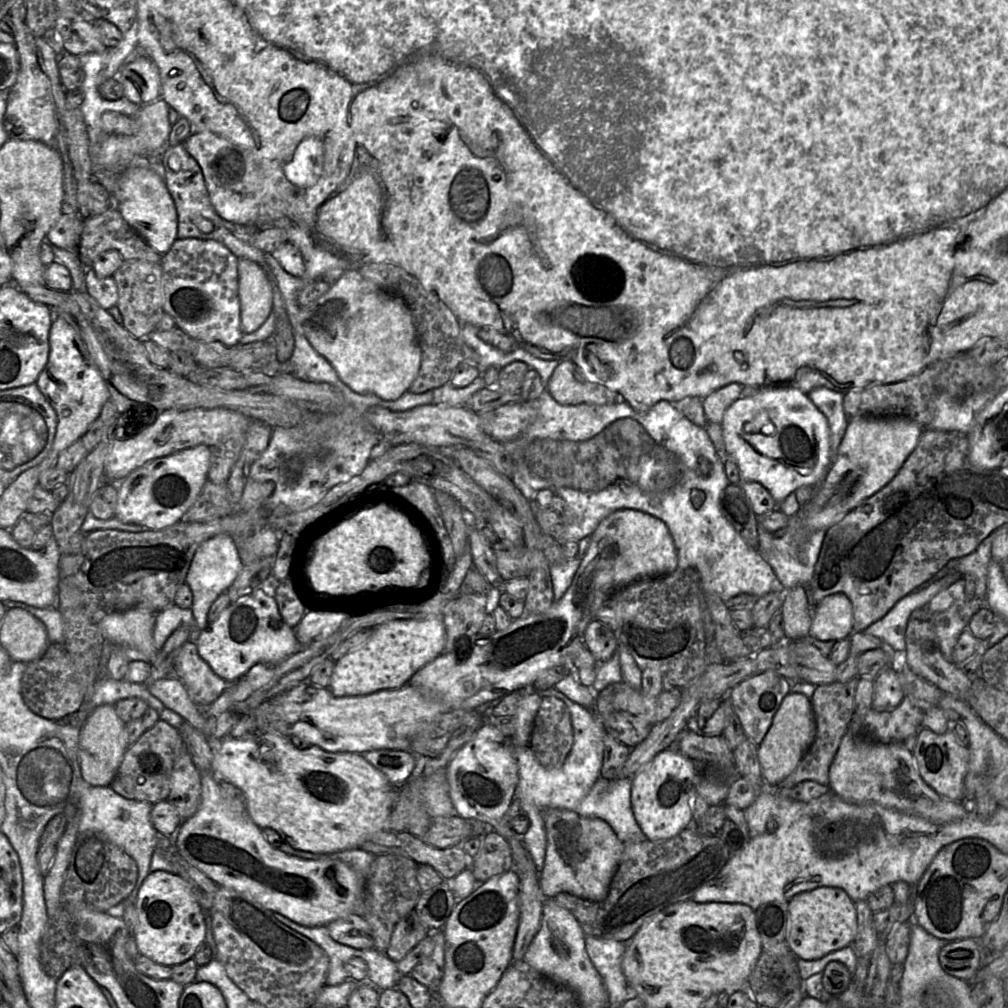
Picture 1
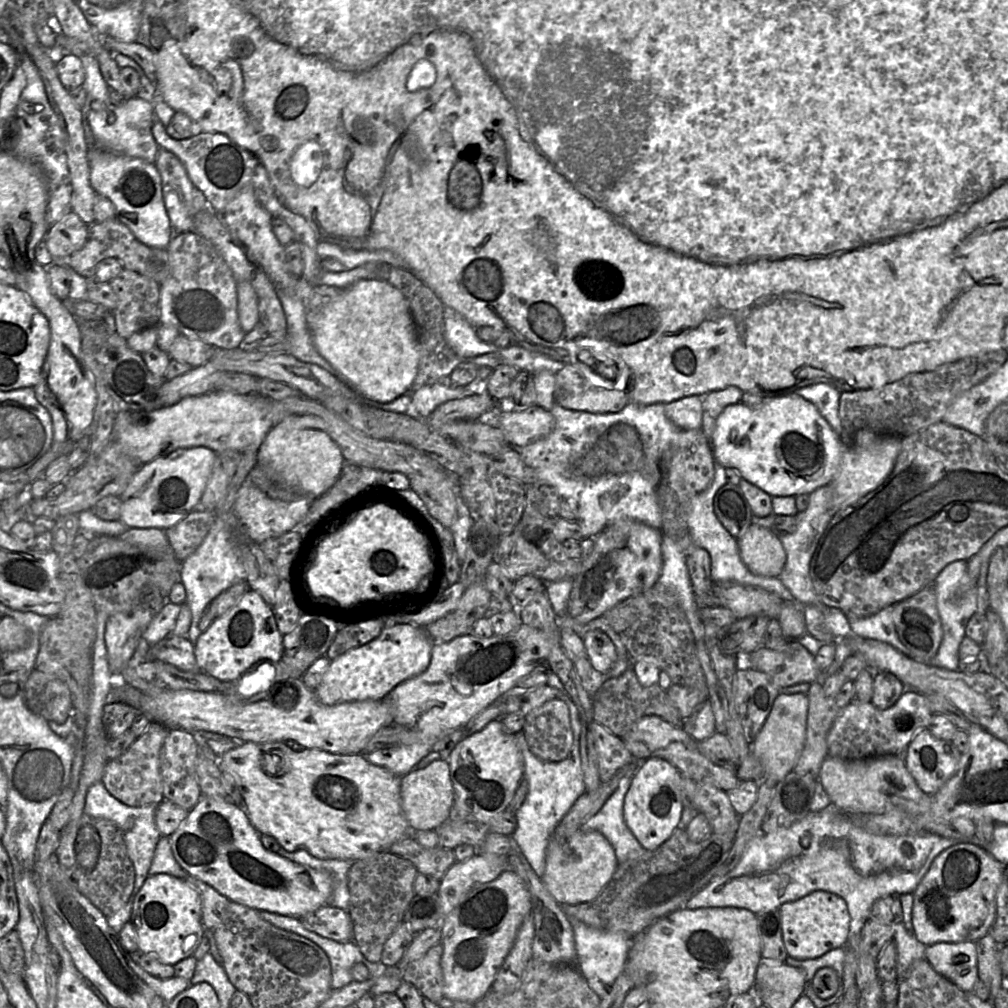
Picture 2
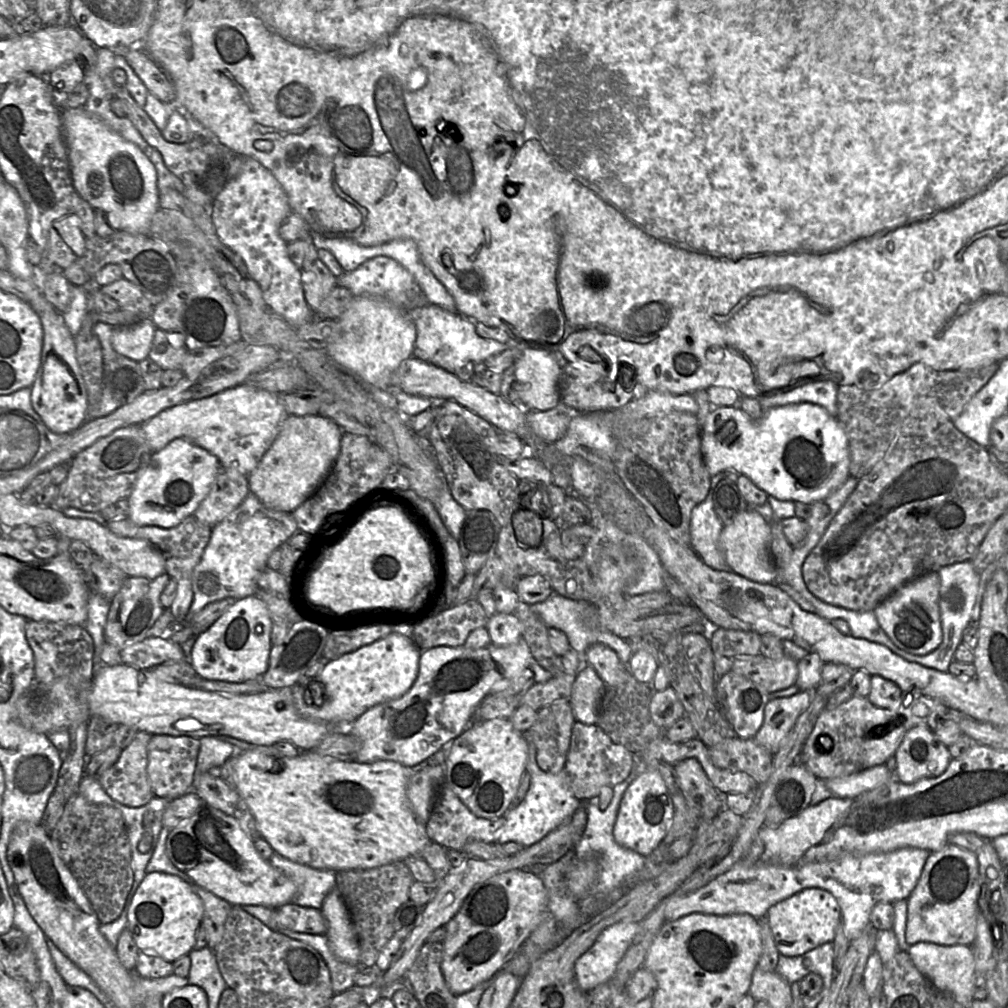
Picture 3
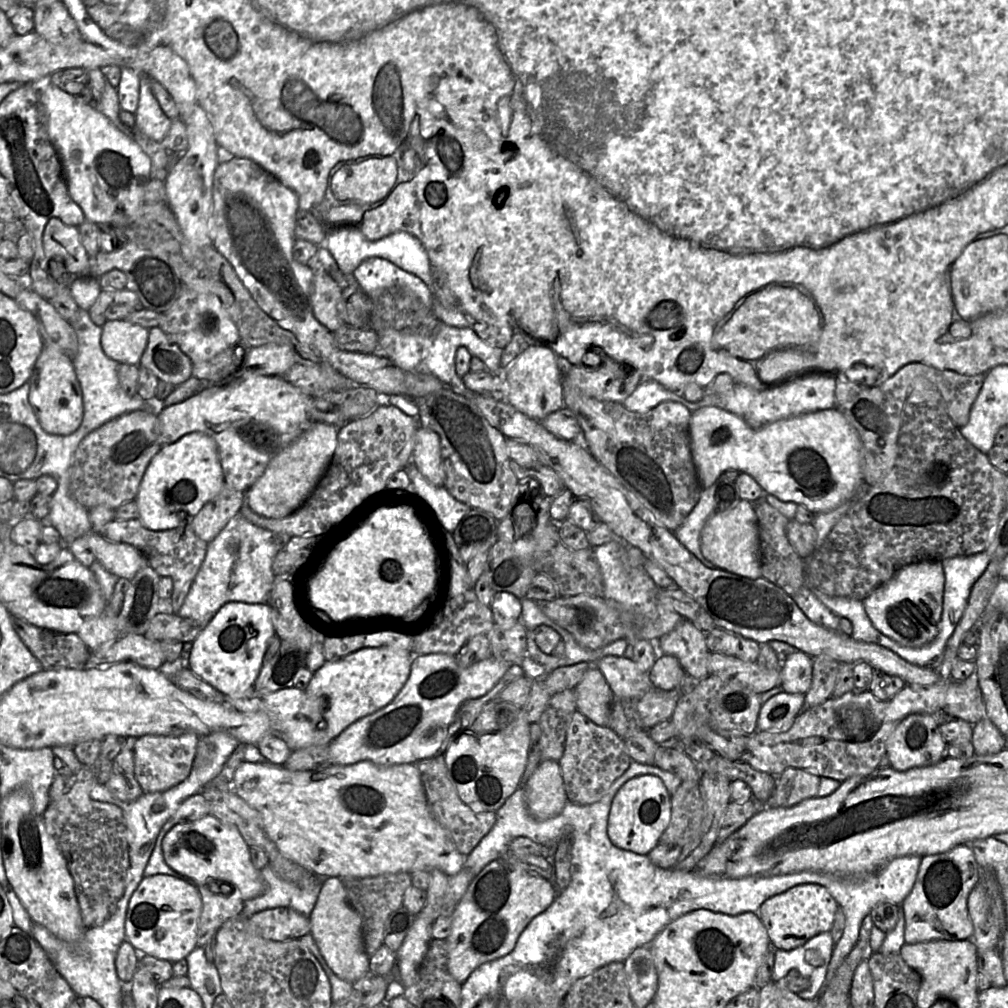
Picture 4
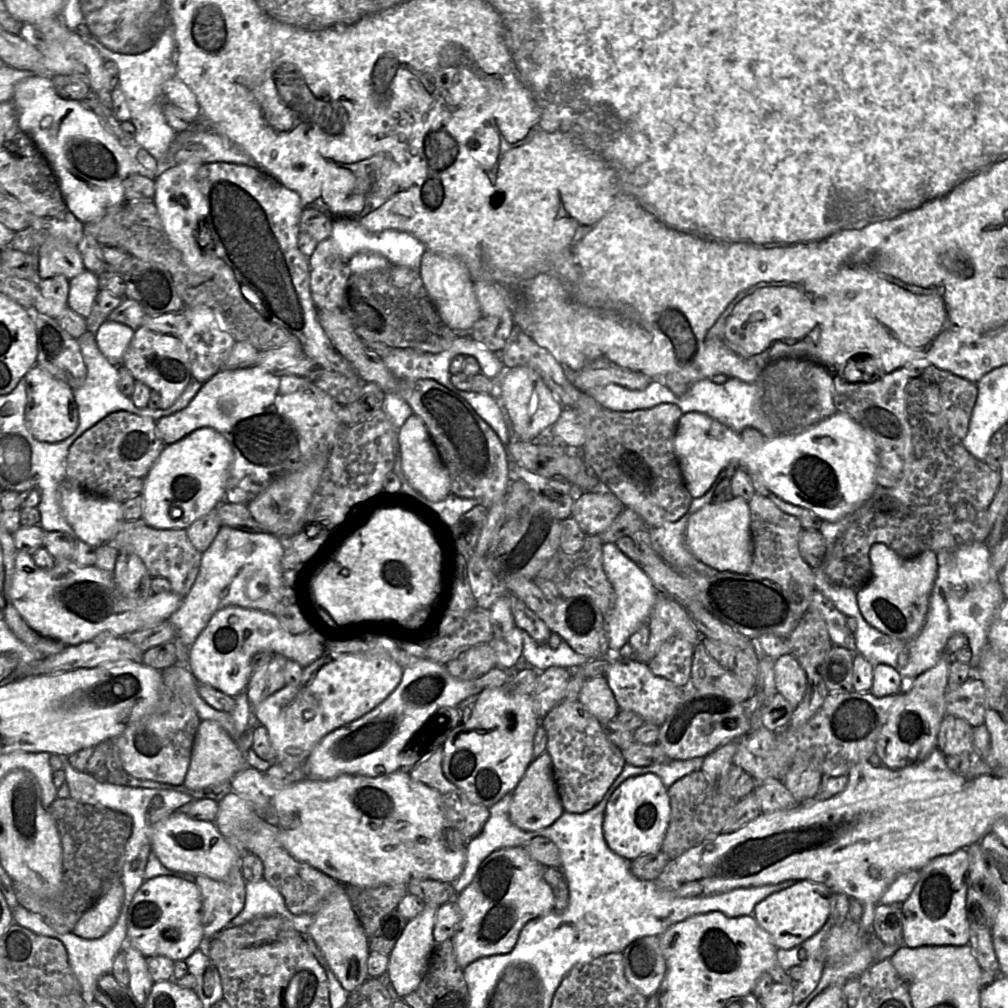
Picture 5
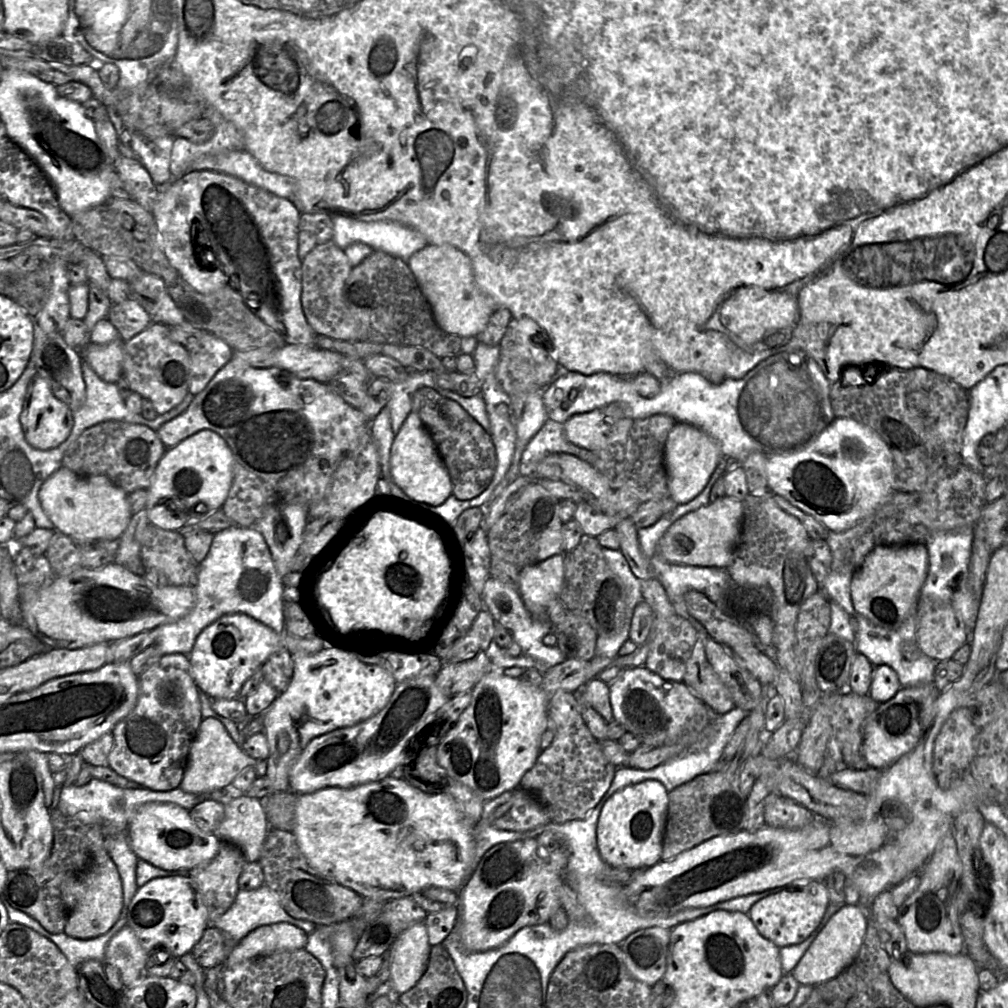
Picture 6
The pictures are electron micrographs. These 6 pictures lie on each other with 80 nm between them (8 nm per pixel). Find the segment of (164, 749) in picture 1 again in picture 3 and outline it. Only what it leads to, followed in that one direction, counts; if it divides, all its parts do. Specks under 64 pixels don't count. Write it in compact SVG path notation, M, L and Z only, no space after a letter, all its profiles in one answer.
M137 732L117 762L98 777L105 792L125 806L141 807L155 797L147 775L147 746L151 736Z

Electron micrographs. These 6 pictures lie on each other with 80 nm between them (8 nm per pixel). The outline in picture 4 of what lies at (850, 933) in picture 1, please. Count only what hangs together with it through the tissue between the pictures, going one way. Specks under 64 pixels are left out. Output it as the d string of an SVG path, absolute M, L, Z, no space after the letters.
M804 884L767 899L760 906L757 915L768 932L771 947L790 951L830 931L838 908L837 901L825 887L818 884Z

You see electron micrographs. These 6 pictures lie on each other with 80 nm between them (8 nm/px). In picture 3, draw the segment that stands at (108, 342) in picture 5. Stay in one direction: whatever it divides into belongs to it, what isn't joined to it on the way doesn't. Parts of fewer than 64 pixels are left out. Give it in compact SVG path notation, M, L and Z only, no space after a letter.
M150 319L113 328L111 345L115 352L140 362L148 357L156 326Z

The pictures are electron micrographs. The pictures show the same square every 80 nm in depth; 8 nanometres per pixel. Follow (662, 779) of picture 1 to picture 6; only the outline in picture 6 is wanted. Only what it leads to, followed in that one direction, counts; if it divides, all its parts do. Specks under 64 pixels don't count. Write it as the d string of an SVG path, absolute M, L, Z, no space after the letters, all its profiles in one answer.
M654 779L632 784L615 792L604 804L597 823L597 848L611 868L650 868L661 860L667 820L668 791Z

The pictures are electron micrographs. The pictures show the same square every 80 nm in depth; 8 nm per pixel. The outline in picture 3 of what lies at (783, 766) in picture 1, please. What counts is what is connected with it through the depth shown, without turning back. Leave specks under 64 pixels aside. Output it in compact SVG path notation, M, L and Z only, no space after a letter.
M811 689L794 695L770 699L764 709L764 719L754 740L772 754L776 754L789 731L814 697Z

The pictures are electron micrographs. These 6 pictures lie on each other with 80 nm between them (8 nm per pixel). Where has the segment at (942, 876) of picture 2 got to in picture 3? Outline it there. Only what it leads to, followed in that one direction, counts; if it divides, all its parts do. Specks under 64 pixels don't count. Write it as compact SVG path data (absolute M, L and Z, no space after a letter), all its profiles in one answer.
M952 843L937 852L931 852L916 887L907 899L907 944L932 942L972 946L976 936L980 893L979 862L976 852Z

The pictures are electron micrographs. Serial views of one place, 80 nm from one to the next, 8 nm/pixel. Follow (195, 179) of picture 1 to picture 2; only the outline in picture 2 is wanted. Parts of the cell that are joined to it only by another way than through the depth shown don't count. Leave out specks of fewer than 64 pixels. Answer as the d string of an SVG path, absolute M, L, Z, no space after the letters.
M159 148L155 157L155 167L161 177L162 195L174 233L194 232L194 217L203 210L211 209L204 194L195 187L179 158L163 148Z

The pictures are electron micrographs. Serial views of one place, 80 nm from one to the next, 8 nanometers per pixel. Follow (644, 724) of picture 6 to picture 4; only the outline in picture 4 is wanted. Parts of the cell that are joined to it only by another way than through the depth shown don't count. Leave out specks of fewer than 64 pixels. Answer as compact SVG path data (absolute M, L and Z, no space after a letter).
M606 656L594 664L603 674L615 697L641 699L653 689L650 673L641 671L633 660Z

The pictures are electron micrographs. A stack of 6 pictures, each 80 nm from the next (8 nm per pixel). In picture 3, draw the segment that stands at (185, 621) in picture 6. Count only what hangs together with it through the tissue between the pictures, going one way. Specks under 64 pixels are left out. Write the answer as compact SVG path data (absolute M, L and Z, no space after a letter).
M249 492L244 501L212 529L209 542L192 573L192 603L185 620L190 620L210 603L256 595L256 582L270 554L298 531L292 512L265 506Z

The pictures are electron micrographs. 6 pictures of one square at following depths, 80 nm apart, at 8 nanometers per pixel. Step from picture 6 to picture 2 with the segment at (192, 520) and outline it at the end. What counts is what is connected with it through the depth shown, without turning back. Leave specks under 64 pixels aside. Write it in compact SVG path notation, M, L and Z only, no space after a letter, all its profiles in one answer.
M198 446L178 448L142 465L126 490L119 496L120 520L131 529L163 530L184 520L199 504L215 459L216 453L212 449Z

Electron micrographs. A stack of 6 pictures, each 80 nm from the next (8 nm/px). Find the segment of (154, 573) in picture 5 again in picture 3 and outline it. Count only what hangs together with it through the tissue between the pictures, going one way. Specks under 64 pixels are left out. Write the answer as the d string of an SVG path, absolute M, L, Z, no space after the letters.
M194 515L172 528L139 526L130 519L107 522L106 527L116 536L146 540L161 553L165 561L165 573L174 579L177 585L176 596L169 609L176 624L183 623L192 603L192 573L209 542L213 528L199 522Z

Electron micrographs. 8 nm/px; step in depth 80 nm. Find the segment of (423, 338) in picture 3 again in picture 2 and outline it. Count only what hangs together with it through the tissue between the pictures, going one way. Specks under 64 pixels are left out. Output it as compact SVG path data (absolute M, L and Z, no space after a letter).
M445 306L444 336L448 344L462 357L471 358L483 352L498 351L495 344L481 340L475 327L452 308Z

